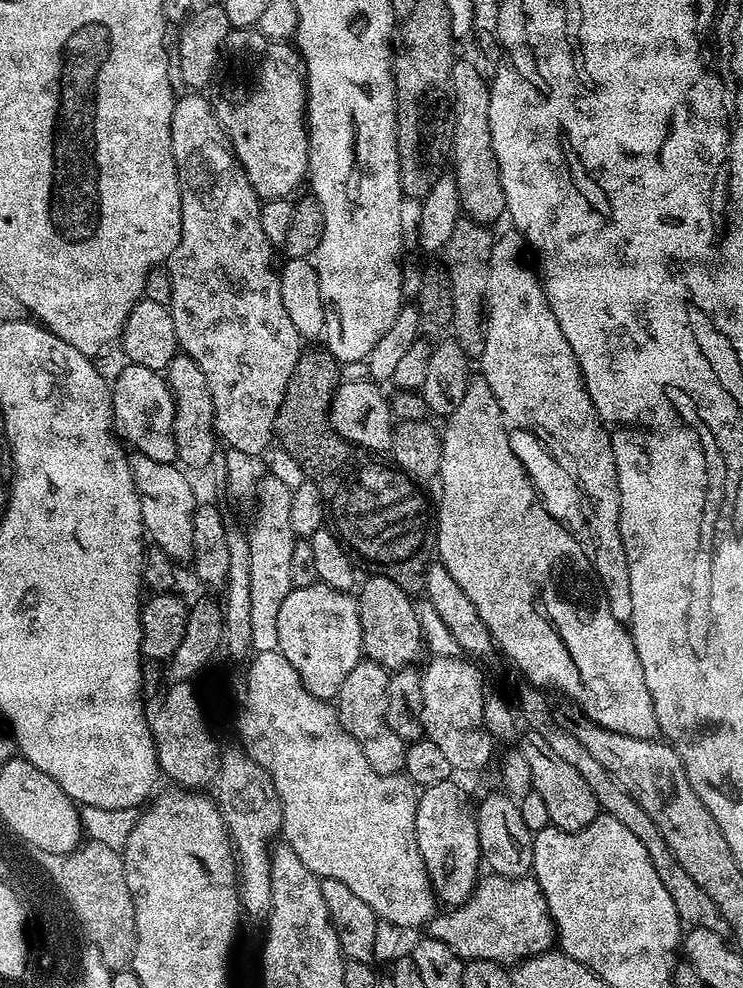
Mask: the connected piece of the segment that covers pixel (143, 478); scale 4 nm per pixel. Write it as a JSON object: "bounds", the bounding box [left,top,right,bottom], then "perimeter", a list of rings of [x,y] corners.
{"bounds":[129,452,198,562],"perimeter":[[[137,452],[131,453],[129,460],[139,504],[142,506],[142,522],[147,539],[155,547],[161,548],[173,562],[191,561],[194,514],[198,499],[196,500],[196,494],[184,476],[186,474],[173,463],[156,462]]]}

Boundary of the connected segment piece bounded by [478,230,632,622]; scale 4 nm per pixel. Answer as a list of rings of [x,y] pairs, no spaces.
[[[507,230],[501,236],[495,237],[492,245],[492,253],[490,254],[490,274],[488,275],[488,294],[486,297],[486,327],[484,330],[484,349],[478,358],[480,364],[480,372],[483,383],[490,386],[490,390],[494,390],[494,398],[496,404],[505,421],[515,424],[528,424],[528,428],[536,428],[536,432],[540,432],[540,436],[544,436],[544,440],[549,440],[554,445],[552,452],[556,452],[556,456],[560,456],[564,468],[568,468],[568,472],[572,472],[572,476],[576,476],[576,480],[580,480],[580,488],[584,488],[582,495],[585,496],[588,504],[588,520],[592,520],[592,524],[576,524],[576,529],[572,531],[572,535],[577,540],[588,540],[588,536],[592,536],[592,532],[598,532],[598,546],[594,546],[594,550],[590,553],[593,569],[596,573],[597,581],[601,588],[604,589],[604,595],[608,597],[610,602],[610,610],[614,614],[614,618],[618,618],[622,622],[631,621],[630,614],[630,570],[626,562],[626,550],[622,546],[622,538],[620,537],[620,491],[618,490],[618,478],[616,477],[616,463],[614,462],[614,450],[612,449],[612,437],[609,429],[600,421],[599,414],[594,410],[594,406],[590,402],[590,394],[584,385],[582,378],[582,370],[578,366],[578,358],[574,354],[574,350],[570,350],[570,342],[566,342],[566,334],[562,334],[562,326],[558,326],[558,318],[554,318],[554,310],[550,306],[550,302],[544,293],[544,286],[541,277],[537,275],[530,265],[524,261],[524,252],[526,253],[526,245],[524,237],[515,230]]]

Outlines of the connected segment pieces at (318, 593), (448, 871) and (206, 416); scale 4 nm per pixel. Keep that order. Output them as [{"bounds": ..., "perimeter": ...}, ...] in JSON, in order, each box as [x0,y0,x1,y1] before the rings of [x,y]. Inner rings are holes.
[{"bounds":[277,582,364,700],"perimeter":[[[319,582],[292,588],[282,602],[277,626],[277,649],[298,670],[302,686],[319,700],[335,698],[346,674],[358,666],[364,650],[357,601],[349,593]]]},{"bounds":[416,779,482,906],"perimeter":[[[450,779],[423,789],[416,802],[418,850],[437,901],[444,906],[464,904],[476,887],[482,869],[474,804],[456,783]]]},{"bounds":[166,354,217,469],"perimeter":[[[178,354],[168,364],[166,369],[168,388],[176,398],[176,413],[174,414],[174,446],[176,447],[176,460],[185,469],[204,468],[217,459],[216,419],[212,405],[212,391],[206,382],[206,374],[194,362],[194,358]],[[188,467],[188,468],[187,468]]]}]

